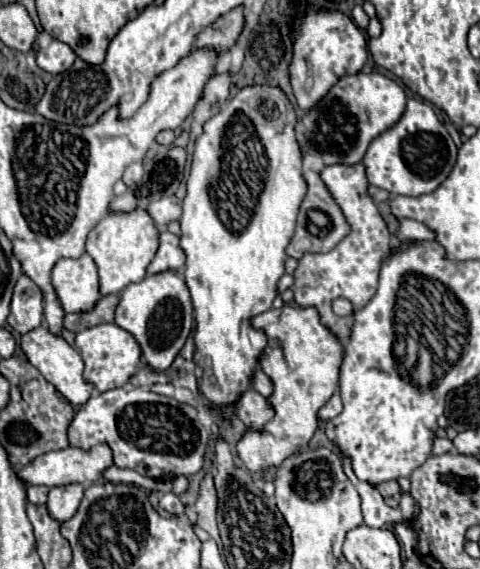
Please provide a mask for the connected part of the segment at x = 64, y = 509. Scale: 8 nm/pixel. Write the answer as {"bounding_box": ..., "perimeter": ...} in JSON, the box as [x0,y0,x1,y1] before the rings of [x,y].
{"bounding_box":[48,483,84,523],"perimeter":[[[70,483],[70,485],[58,485],[50,489],[48,495],[48,511],[54,519],[58,519],[60,523],[70,519],[70,515],[74,515],[74,511],[78,509],[80,501],[84,495],[84,485],[82,483]]]}

